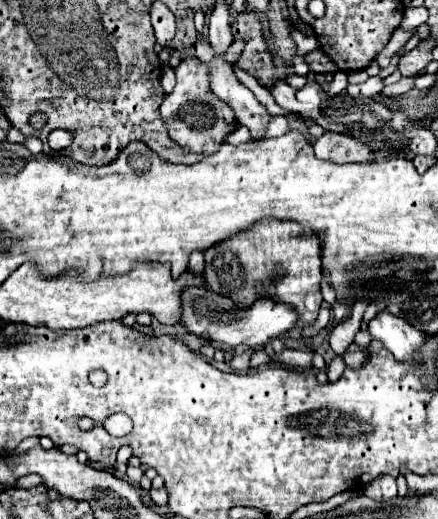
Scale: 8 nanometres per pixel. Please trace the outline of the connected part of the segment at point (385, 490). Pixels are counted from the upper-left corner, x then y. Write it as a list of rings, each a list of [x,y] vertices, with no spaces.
[[[380,476],[366,486],[366,496],[374,500],[390,500],[396,496],[396,478]]]

